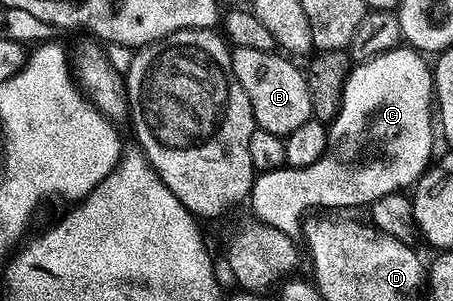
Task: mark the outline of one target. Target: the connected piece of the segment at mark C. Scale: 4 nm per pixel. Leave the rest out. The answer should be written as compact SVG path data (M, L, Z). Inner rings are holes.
M400 44L368 62L352 65L345 84L343 103L334 122L330 123L327 147L321 160L296 170L284 168L264 174L256 173L249 195L249 207L255 213L252 215L258 221L298 239L301 223L305 215L311 212L306 210L314 206L324 206L327 212L335 212L331 210L339 210L342 206L367 208L381 196L398 194L414 187L427 167L432 165L431 149L435 146L435 138L437 142L437 130L433 125L433 70L423 58L426 57L420 51Z

